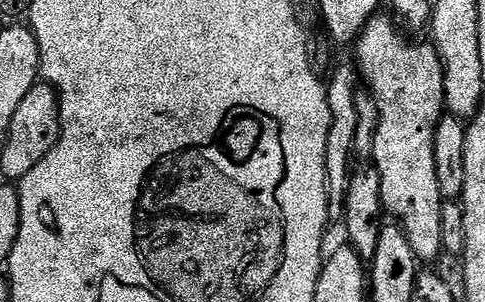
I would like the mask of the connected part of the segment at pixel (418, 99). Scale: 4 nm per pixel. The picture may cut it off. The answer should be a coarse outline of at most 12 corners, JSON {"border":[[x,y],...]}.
{"border":[[377,16],[356,39],[380,113],[380,205],[421,263],[442,251],[435,45]]}

